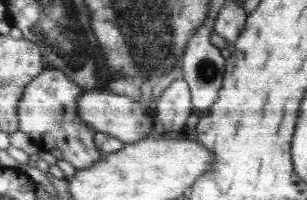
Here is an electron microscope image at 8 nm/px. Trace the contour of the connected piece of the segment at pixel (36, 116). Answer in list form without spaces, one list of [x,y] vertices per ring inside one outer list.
[[[50,67],[29,83],[18,103],[18,119],[22,132],[30,135],[39,150],[66,160],[78,170],[88,169],[102,154],[94,142],[96,130],[78,117],[76,102],[83,90],[60,69]]]

